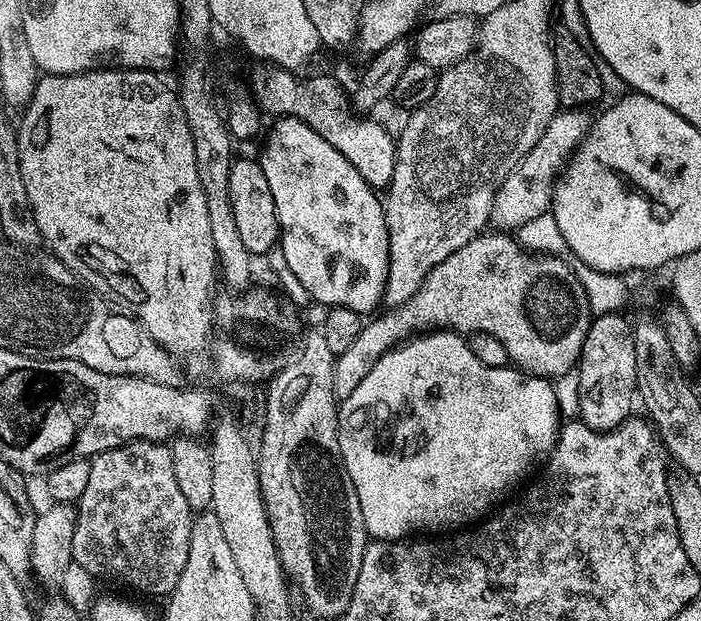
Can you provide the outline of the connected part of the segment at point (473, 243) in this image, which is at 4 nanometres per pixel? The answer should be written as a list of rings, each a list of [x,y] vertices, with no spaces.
[[[478,234],[470,242],[466,242],[466,246],[462,246],[458,250],[454,250],[454,254],[450,254],[450,258],[446,258],[446,262],[438,262],[438,266],[434,266],[434,270],[430,270],[422,282],[422,286],[418,286],[418,290],[414,290],[414,294],[406,301],[405,304],[399,304],[396,308],[388,308],[385,316],[378,320],[368,320],[364,328],[358,334],[358,338],[354,338],[354,343],[346,350],[342,350],[342,354],[335,357],[332,366],[332,393],[336,396],[337,401],[350,398],[350,393],[358,386],[358,382],[362,382],[362,378],[366,378],[366,374],[370,374],[370,366],[374,366],[374,362],[378,362],[378,358],[382,358],[382,354],[386,354],[390,349],[396,347],[405,338],[411,337],[413,334],[419,333],[421,330],[444,330],[448,329],[461,334],[471,334],[473,332],[481,332],[482,334],[490,334],[493,338],[498,338],[498,342],[502,342],[502,346],[506,346],[506,354],[509,361],[515,367],[519,368],[525,374],[534,376],[542,376],[545,378],[555,378],[573,371],[577,367],[580,351],[582,350],[582,342],[586,342],[586,334],[590,330],[594,319],[594,313],[588,304],[588,295],[584,289],[584,283],[580,281],[577,269],[572,269],[566,261],[560,260],[556,254],[533,254],[524,248],[519,239],[510,237],[508,234],[496,234],[500,236],[488,236],[489,234]]]

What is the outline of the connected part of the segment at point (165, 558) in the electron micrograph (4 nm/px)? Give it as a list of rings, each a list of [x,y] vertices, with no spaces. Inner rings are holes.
[[[131,440],[129,444],[123,444],[117,448],[111,448],[105,452],[99,452],[91,457],[90,479],[86,490],[82,490],[82,498],[76,508],[76,525],[74,526],[74,542],[72,543],[72,562],[79,571],[90,574],[97,581],[109,580],[112,584],[121,584],[132,592],[145,592],[148,596],[167,597],[174,590],[178,578],[182,578],[182,569],[186,567],[186,554],[190,552],[190,530],[194,513],[182,494],[182,489],[174,478],[174,462],[170,458],[170,447],[164,442],[150,440]]]

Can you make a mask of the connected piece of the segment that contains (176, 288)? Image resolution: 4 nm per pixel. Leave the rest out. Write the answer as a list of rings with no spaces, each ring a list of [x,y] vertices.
[[[96,68],[93,72],[79,72],[78,74],[58,74],[57,76],[41,75],[36,82],[36,89],[32,97],[28,99],[26,107],[23,109],[24,117],[18,120],[18,139],[20,142],[20,161],[22,162],[22,182],[26,182],[26,194],[30,194],[30,206],[34,210],[34,218],[38,222],[38,230],[40,231],[43,243],[49,244],[51,255],[66,265],[71,272],[75,272],[81,281],[89,289],[95,290],[97,293],[105,294],[109,292],[112,296],[117,296],[120,300],[125,300],[128,304],[136,307],[135,319],[142,325],[143,331],[148,339],[153,340],[155,344],[159,344],[164,348],[168,355],[173,358],[181,358],[180,356],[192,356],[195,352],[200,352],[209,347],[210,341],[214,336],[214,293],[218,288],[218,265],[216,262],[216,251],[214,250],[214,241],[210,235],[210,218],[206,214],[206,194],[202,190],[202,182],[198,182],[198,166],[194,162],[194,138],[190,134],[190,126],[186,122],[186,114],[180,105],[179,95],[175,91],[172,92],[156,77],[157,73],[152,70],[143,68]]]

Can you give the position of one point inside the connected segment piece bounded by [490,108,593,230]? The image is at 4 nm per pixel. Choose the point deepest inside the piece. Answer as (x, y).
(527, 193)

